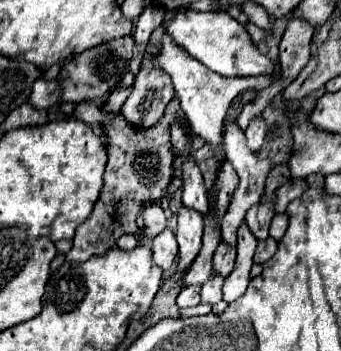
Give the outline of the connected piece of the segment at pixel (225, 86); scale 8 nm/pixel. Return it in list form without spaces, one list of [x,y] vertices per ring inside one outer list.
[[[160,25],[156,29],[156,33],[152,33],[148,45],[158,47],[158,53],[152,55],[152,65],[166,71],[172,77],[176,97],[180,99],[180,107],[182,107],[192,131],[212,147],[214,157],[224,159],[226,153],[224,153],[222,123],[224,123],[224,117],[226,117],[226,111],[228,111],[232,99],[244,89],[264,89],[264,87],[272,85],[280,79],[280,69],[276,69],[273,76],[266,75],[266,77],[224,77],[224,75],[218,75],[218,73],[210,71],[206,65],[202,65],[200,61],[196,61],[190,53],[180,49],[176,45],[176,41],[172,41],[172,37],[168,37],[168,33],[164,33],[164,25]]]

